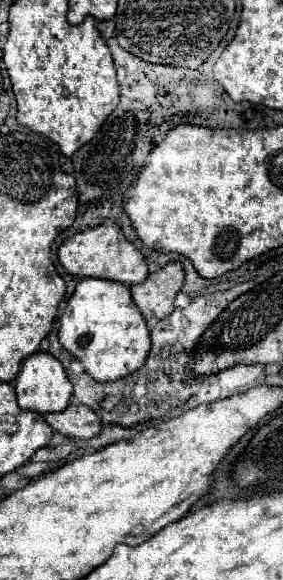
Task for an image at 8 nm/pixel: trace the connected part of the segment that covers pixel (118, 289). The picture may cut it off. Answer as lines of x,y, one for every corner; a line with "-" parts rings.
81,279
75,293
61,315
59,341
61,345
85,365
85,371
95,381
115,381
143,367
149,349
149,329
143,315
133,303
129,287
103,279

